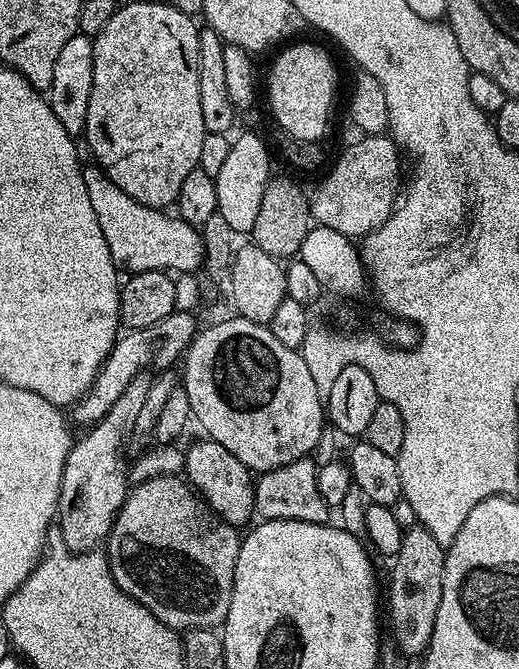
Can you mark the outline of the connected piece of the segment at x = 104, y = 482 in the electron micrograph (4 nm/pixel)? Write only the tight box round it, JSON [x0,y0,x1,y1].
[58,371,153,554]

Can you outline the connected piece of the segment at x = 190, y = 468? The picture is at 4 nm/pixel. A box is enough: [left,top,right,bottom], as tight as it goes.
[184,438,256,526]

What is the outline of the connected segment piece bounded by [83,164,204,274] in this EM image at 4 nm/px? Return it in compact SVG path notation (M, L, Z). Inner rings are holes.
M90 164L84 168L83 181L86 182L86 190L90 203L93 204L94 214L98 217L98 226L106 237L106 244L110 247L111 257L119 269L128 269L129 273L155 272L178 270L180 272L199 271L204 263L204 242L201 231L181 218L172 219L157 208L146 207L130 198L125 191L119 190L110 182L110 178L101 171L99 165Z

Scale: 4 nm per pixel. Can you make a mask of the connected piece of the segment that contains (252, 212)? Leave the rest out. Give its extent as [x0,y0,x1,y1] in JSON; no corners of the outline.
[214,132,273,234]

